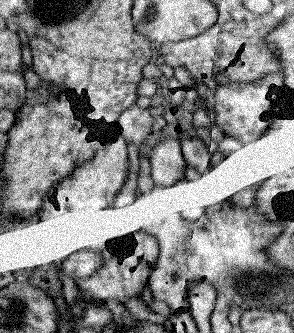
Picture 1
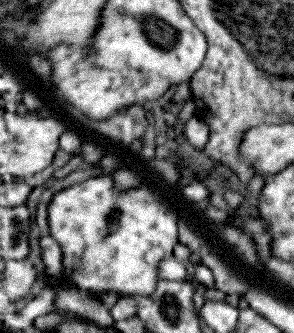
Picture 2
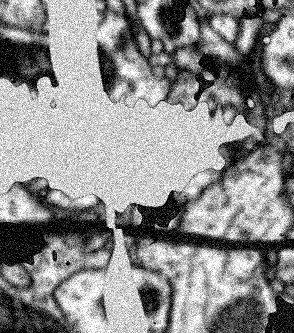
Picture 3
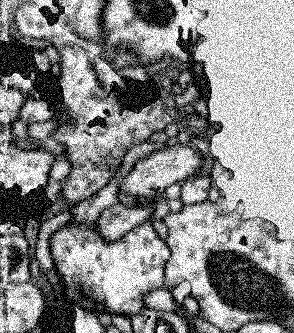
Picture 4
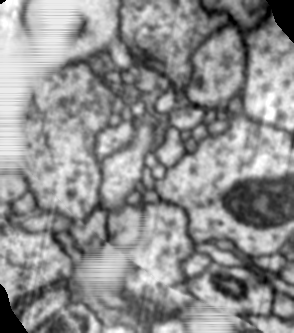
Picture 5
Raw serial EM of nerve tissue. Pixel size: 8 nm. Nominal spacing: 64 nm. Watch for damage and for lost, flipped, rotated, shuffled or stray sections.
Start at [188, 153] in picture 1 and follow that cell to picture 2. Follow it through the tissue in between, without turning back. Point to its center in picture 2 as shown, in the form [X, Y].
[195, 192]

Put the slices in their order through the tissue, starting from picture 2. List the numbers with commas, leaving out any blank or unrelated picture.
2, 4, 5, 3, 1

